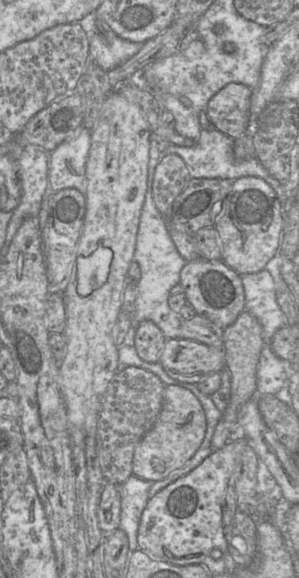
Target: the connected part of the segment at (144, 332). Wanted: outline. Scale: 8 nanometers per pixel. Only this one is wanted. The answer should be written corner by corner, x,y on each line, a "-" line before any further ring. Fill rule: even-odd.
150,320
139,323
134,337
134,347
139,357
150,363
159,362
167,338
160,328

